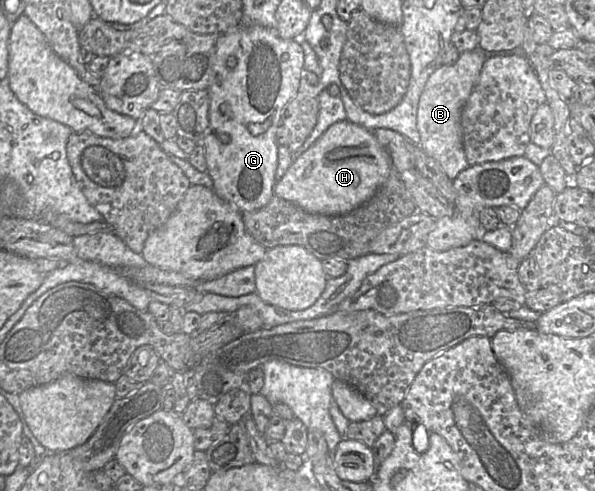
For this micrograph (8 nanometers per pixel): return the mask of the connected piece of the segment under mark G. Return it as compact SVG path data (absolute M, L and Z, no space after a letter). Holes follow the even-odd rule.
M260 25L241 26L222 34L217 41L210 96L210 124L202 144L205 148L207 172L214 183L214 192L229 202L241 214L266 206L274 196L278 166L276 132L281 125L281 113L300 87L304 70L304 52L296 39L281 38L274 29ZM260 124L261 133L253 135L249 126Z

